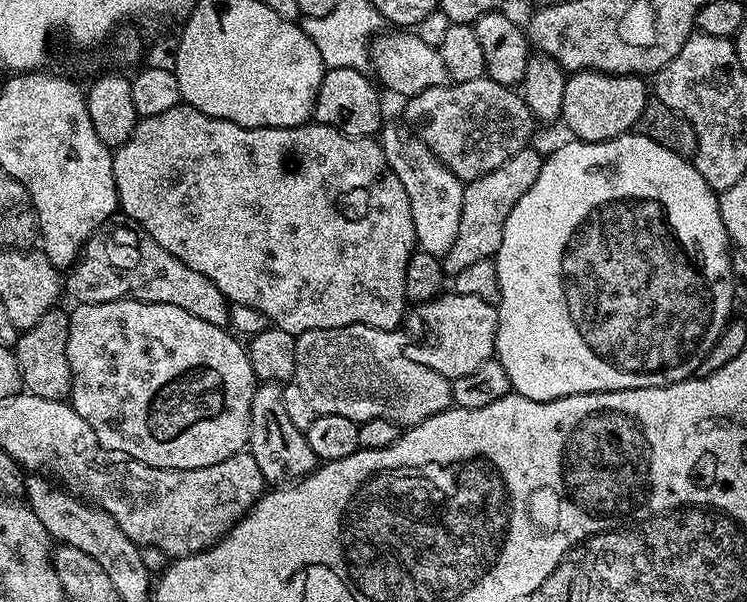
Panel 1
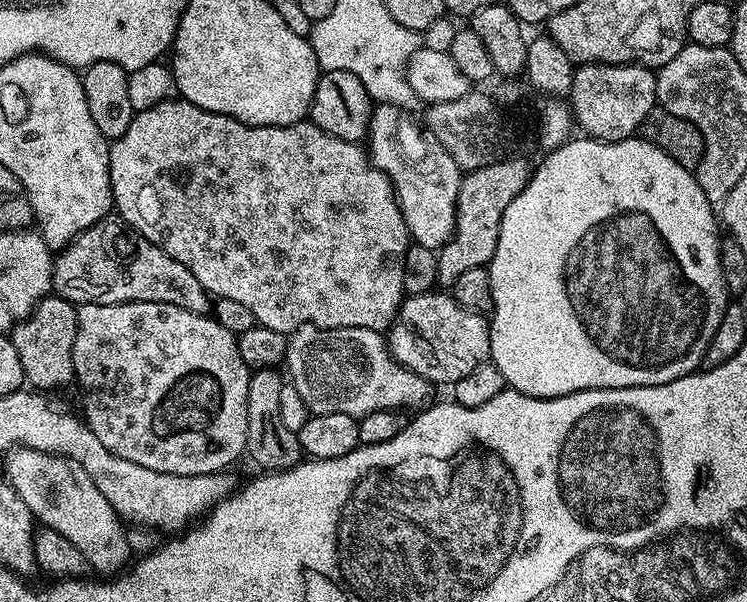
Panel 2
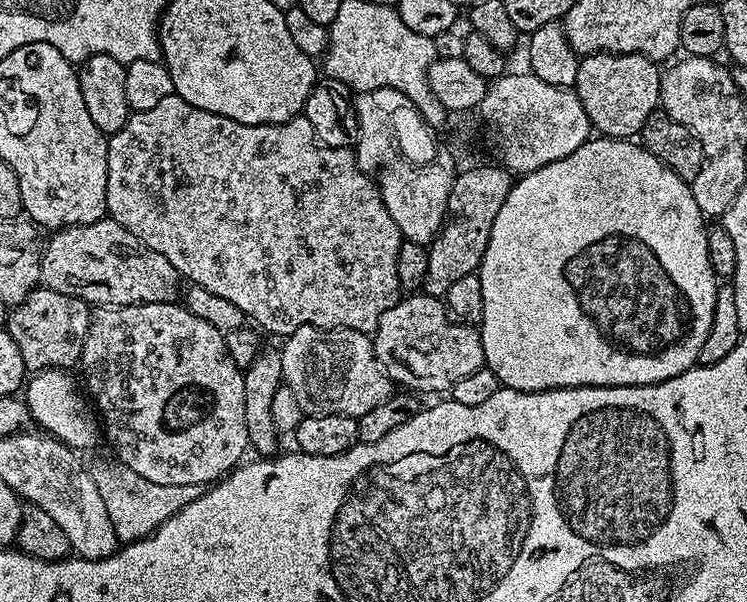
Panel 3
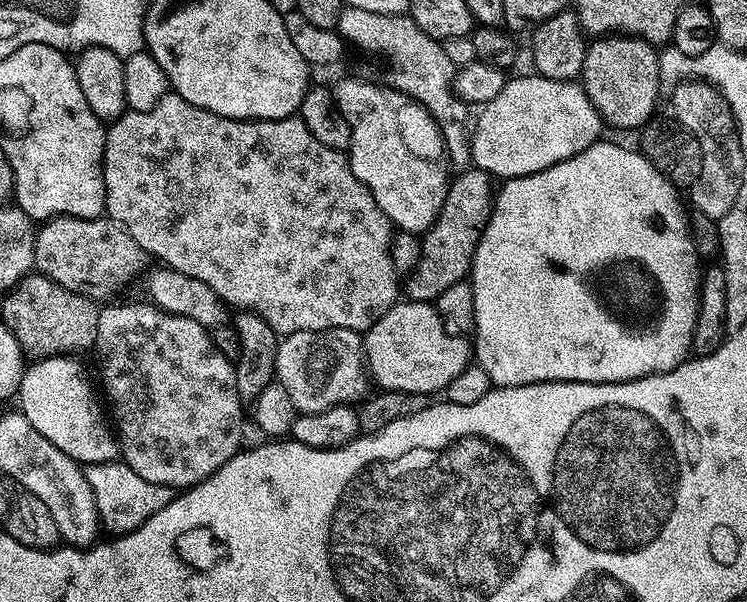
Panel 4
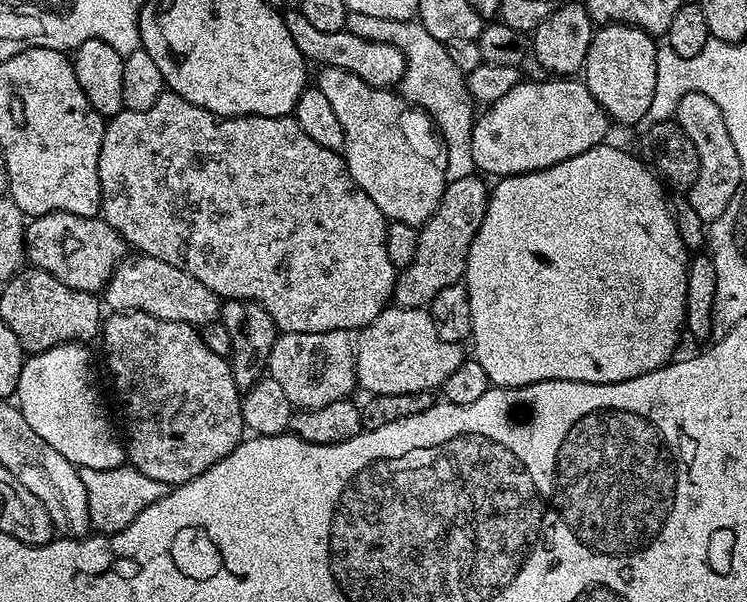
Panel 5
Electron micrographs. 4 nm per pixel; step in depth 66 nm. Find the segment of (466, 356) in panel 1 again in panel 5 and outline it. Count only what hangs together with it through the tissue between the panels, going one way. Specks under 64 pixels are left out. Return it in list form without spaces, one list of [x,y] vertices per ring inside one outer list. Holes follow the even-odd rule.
[[[384,308],[374,322],[359,329],[354,347],[357,385],[374,396],[432,392],[444,385],[446,378],[450,378],[466,358],[460,344],[446,342],[446,338],[438,334],[431,311],[424,308]]]

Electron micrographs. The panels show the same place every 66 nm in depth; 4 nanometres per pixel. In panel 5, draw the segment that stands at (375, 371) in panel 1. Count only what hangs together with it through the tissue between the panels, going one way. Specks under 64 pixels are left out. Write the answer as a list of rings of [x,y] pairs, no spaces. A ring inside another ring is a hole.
[[[342,330],[325,332],[286,332],[277,335],[270,350],[267,375],[286,393],[297,408],[330,406],[330,402],[347,400],[356,382],[356,350],[354,340]]]

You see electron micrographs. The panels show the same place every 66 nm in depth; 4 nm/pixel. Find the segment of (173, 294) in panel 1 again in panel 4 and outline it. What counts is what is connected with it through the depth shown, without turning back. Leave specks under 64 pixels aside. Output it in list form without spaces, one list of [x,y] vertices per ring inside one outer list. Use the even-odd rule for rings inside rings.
[[[53,216],[37,231],[34,258],[34,268],[39,275],[97,302],[119,297],[116,295],[150,264],[148,253],[115,220],[83,220],[73,216]]]

